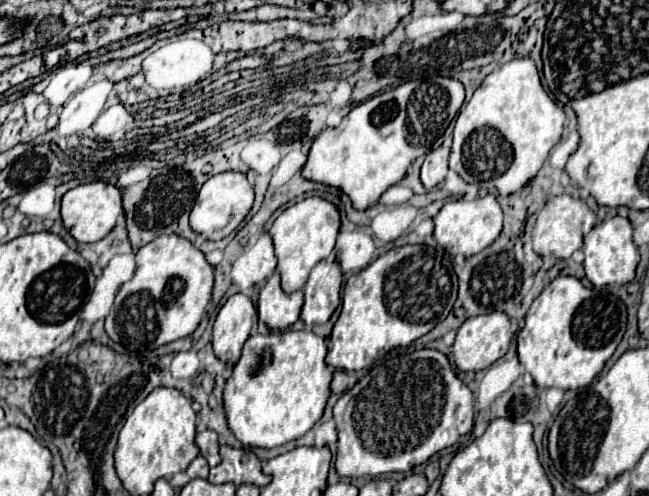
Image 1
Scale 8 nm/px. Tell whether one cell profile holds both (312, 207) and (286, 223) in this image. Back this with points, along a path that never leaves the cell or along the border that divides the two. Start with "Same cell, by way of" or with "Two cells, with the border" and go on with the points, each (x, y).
Same cell, by way of (299, 216)

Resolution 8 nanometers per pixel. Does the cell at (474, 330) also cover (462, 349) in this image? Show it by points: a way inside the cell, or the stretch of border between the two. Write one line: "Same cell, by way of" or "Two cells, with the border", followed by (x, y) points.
Same cell, by way of (470, 342)

